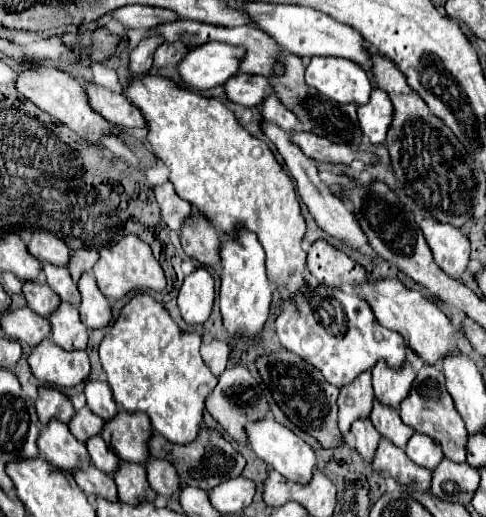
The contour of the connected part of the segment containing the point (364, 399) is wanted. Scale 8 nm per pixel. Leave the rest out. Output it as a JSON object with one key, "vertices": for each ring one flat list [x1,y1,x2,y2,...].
{"vertices":[[371,371,361,373,355,381,343,385,339,389,339,429,347,437,353,421,369,417,373,405,373,387,371,387]]}

